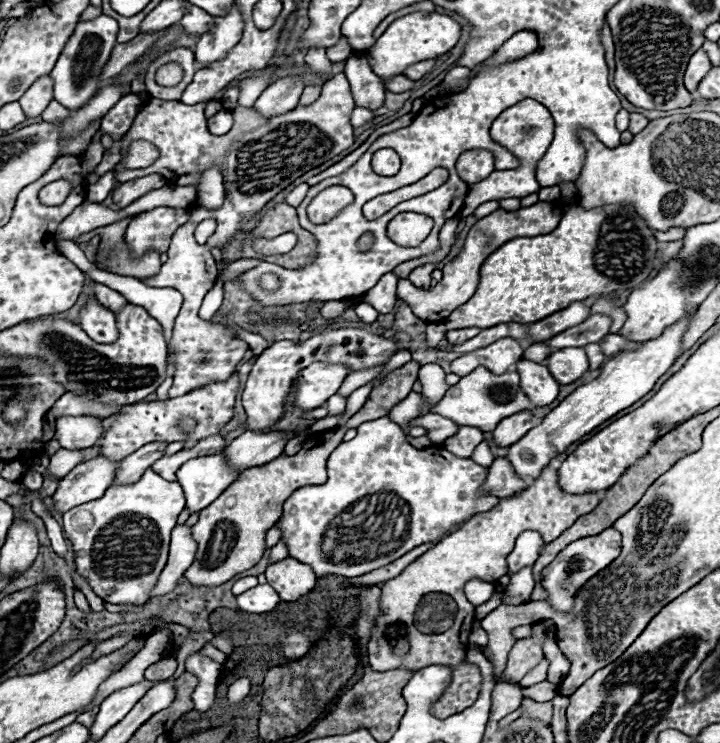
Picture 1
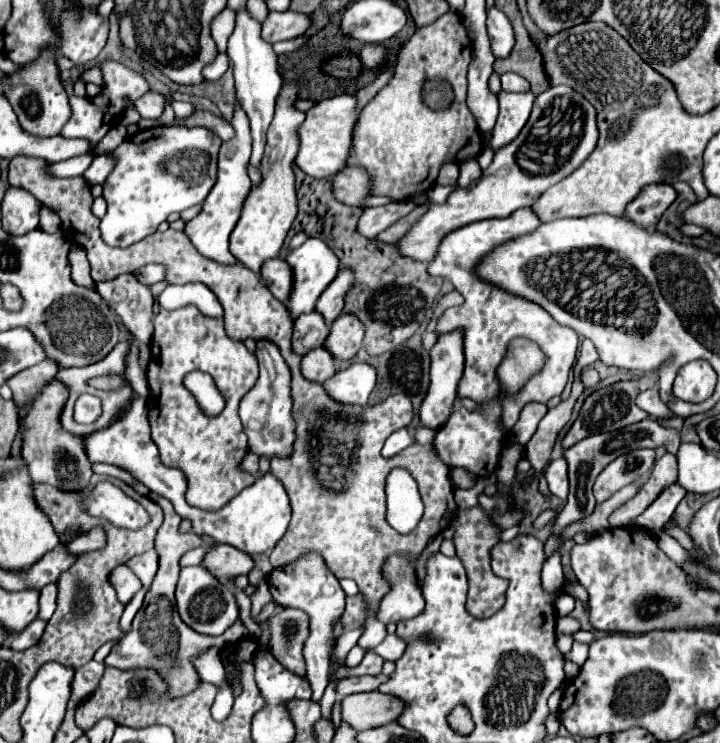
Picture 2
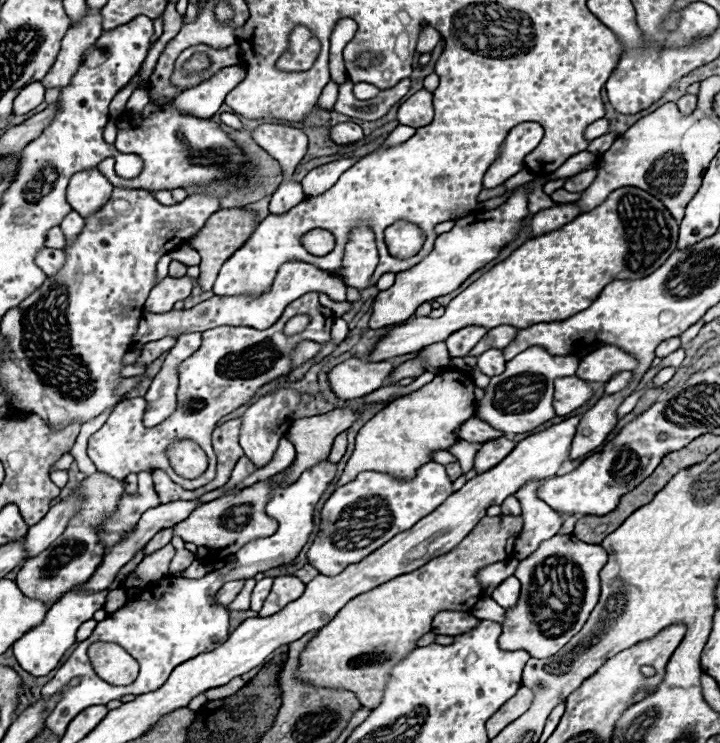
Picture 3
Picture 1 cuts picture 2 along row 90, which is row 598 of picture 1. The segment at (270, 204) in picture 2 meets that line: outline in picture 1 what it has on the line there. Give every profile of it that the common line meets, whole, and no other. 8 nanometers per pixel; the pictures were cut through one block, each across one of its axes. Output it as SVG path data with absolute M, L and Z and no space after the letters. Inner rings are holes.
M284 558L266 568L266 580L278 592L280 600L292 602L308 594L316 584L316 574L308 564L300 564L294 558Z

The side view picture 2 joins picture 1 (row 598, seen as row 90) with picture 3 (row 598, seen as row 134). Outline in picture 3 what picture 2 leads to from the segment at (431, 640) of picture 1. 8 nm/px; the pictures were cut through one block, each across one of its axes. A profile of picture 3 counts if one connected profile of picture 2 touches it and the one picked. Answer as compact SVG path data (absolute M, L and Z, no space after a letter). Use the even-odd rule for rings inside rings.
M494 516L494 518L482 518L474 530L456 546L452 548L446 556L432 558L428 564L422 568L396 576L378 588L364 592L362 596L352 598L334 618L330 624L320 628L316 636L306 644L306 648L300 654L298 668L296 668L296 678L302 680L304 684L316 686L316 688L342 688L350 690L358 696L362 706L376 708L382 700L384 694L384 684L390 676L390 668L396 666L408 652L416 648L416 640L422 638L426 632L432 628L432 618L442 612L442 610L471 610L471 608L480 600L482 593L480 582L476 578L476 572L486 568L488 564L506 560L512 550L514 550L514 540L522 530L522 516Z

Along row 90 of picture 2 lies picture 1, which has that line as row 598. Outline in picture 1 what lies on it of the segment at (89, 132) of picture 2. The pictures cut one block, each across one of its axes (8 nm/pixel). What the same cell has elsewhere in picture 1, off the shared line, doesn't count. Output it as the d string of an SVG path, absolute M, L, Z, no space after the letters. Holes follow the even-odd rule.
M148 468L136 484L110 486L102 498L76 506L64 514L62 526L74 548L76 570L90 584L96 596L112 604L144 604L148 600L148 592L156 584L156 578L166 564L170 532L176 526L176 518L184 510L184 504L186 498L182 486L178 482L164 480Z

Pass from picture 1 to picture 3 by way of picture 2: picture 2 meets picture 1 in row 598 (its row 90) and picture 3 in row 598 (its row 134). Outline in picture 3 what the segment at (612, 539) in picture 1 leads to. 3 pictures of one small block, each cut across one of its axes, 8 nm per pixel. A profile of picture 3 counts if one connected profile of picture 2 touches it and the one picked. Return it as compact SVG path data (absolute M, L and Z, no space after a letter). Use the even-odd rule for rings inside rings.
M556 534L550 540L544 540L544 544L538 546L536 552L532 552L526 560L522 560L516 568L516 578L520 580L520 596L514 608L506 610L506 620L502 624L502 636L500 636L500 648L502 650L526 650L532 658L548 658L554 656L572 636L576 636L582 626L586 624L590 612L594 610L600 594L600 570L606 564L606 552L602 546L586 544L574 536Z

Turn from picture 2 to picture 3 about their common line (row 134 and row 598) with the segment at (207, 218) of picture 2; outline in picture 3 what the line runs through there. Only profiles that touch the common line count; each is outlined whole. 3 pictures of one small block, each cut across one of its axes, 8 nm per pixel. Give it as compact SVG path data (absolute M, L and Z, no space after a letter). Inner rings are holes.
M248 578L242 592L228 604L228 610L238 610L238 612L244 612L244 610L250 610L250 596L252 596L252 588L254 588L256 580L254 578Z

